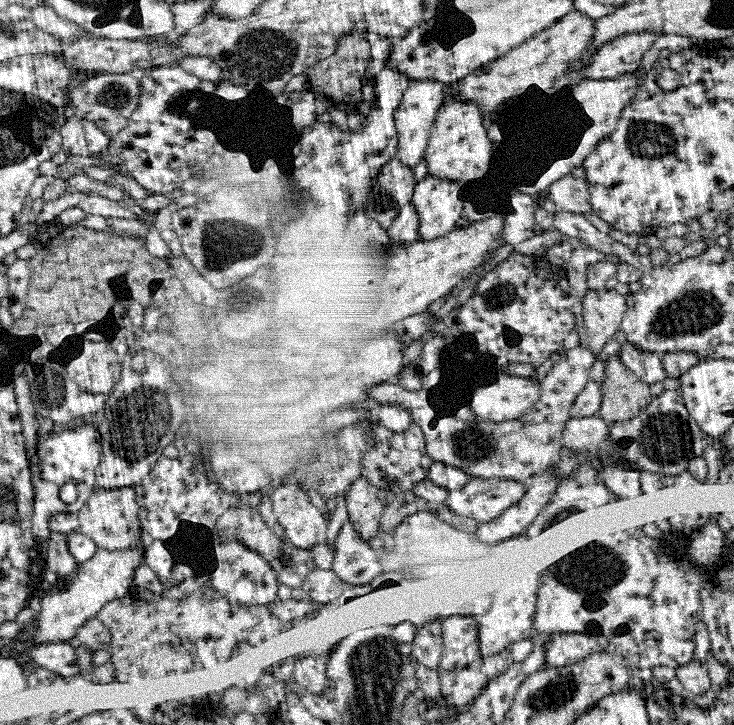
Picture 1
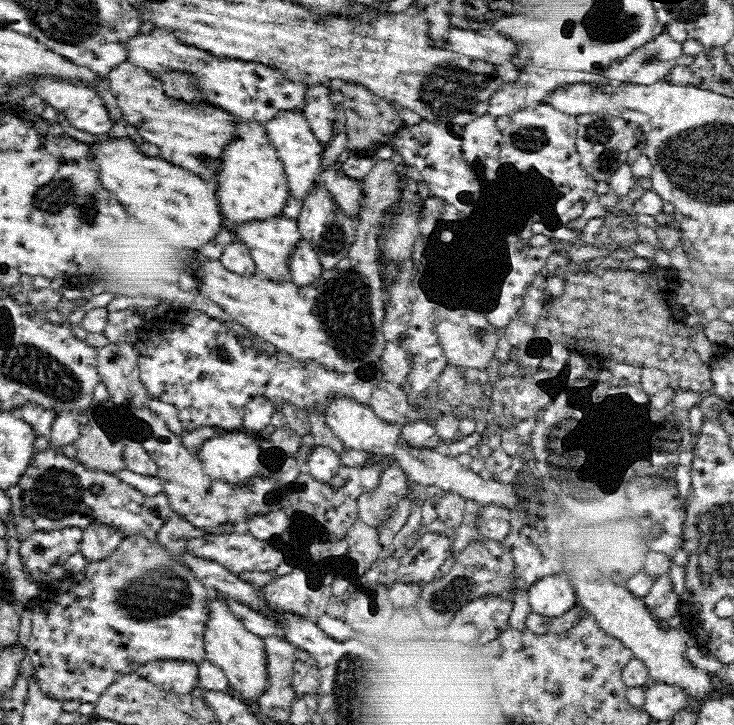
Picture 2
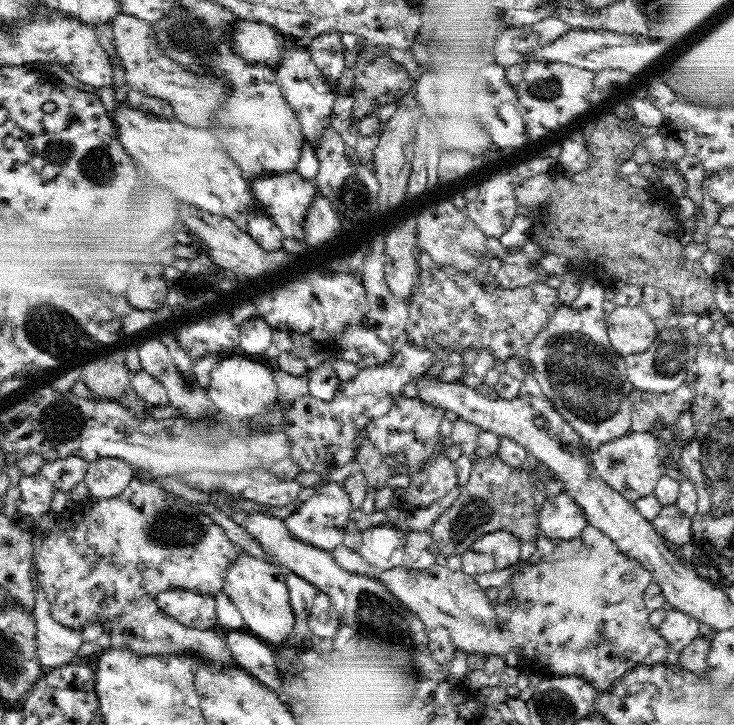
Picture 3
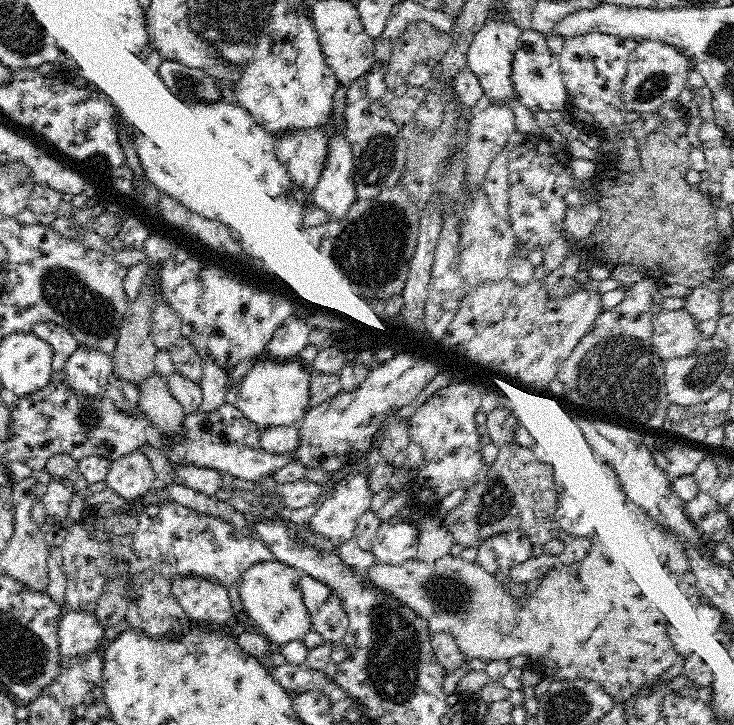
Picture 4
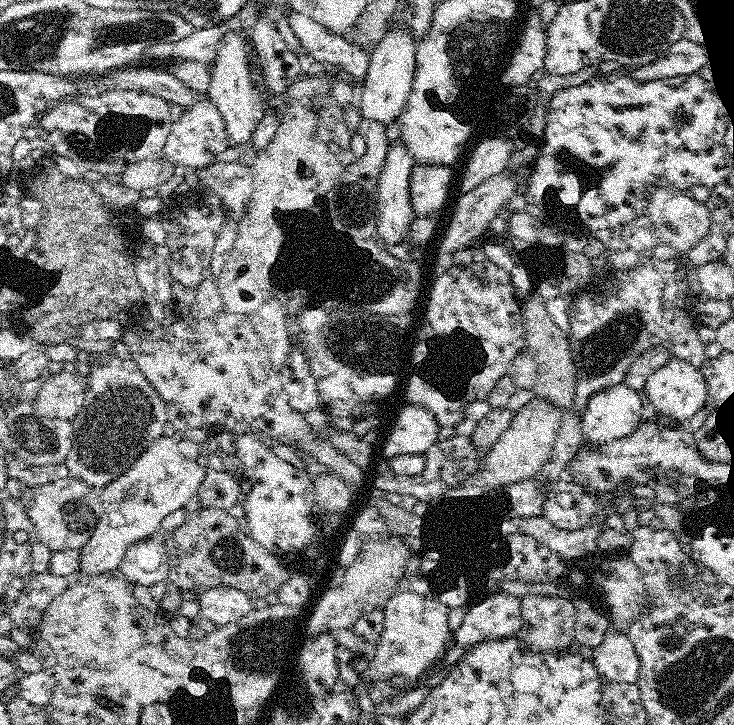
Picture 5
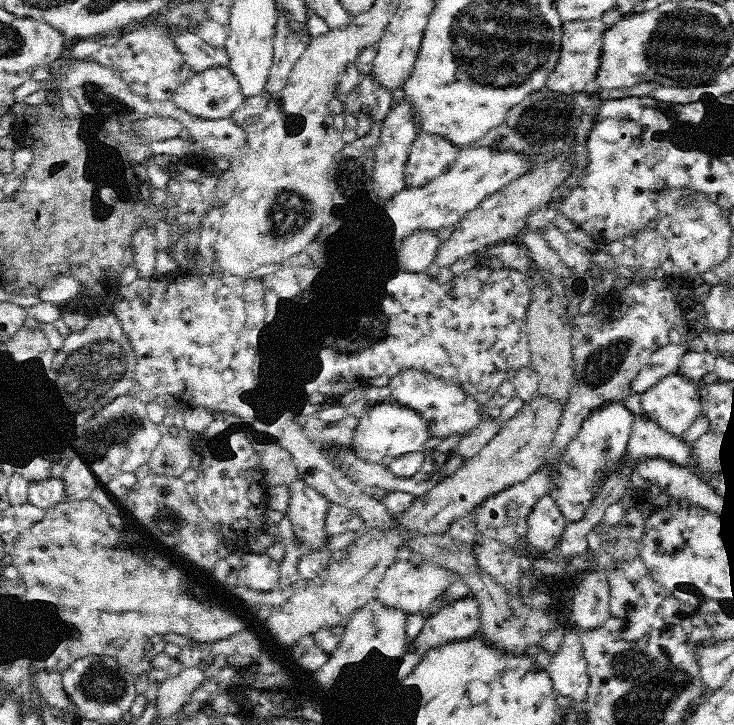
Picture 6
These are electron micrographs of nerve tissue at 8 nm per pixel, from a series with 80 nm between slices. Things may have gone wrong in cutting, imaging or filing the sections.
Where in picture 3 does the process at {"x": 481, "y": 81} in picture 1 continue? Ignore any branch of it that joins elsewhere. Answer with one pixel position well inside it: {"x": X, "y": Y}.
{"x": 133, "y": 42}

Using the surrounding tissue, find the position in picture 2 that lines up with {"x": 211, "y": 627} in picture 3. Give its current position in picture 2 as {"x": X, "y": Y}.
{"x": 193, "y": 691}

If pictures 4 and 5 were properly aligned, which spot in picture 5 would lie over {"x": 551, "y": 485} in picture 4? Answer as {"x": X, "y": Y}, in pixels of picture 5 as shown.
{"x": 169, "y": 542}

